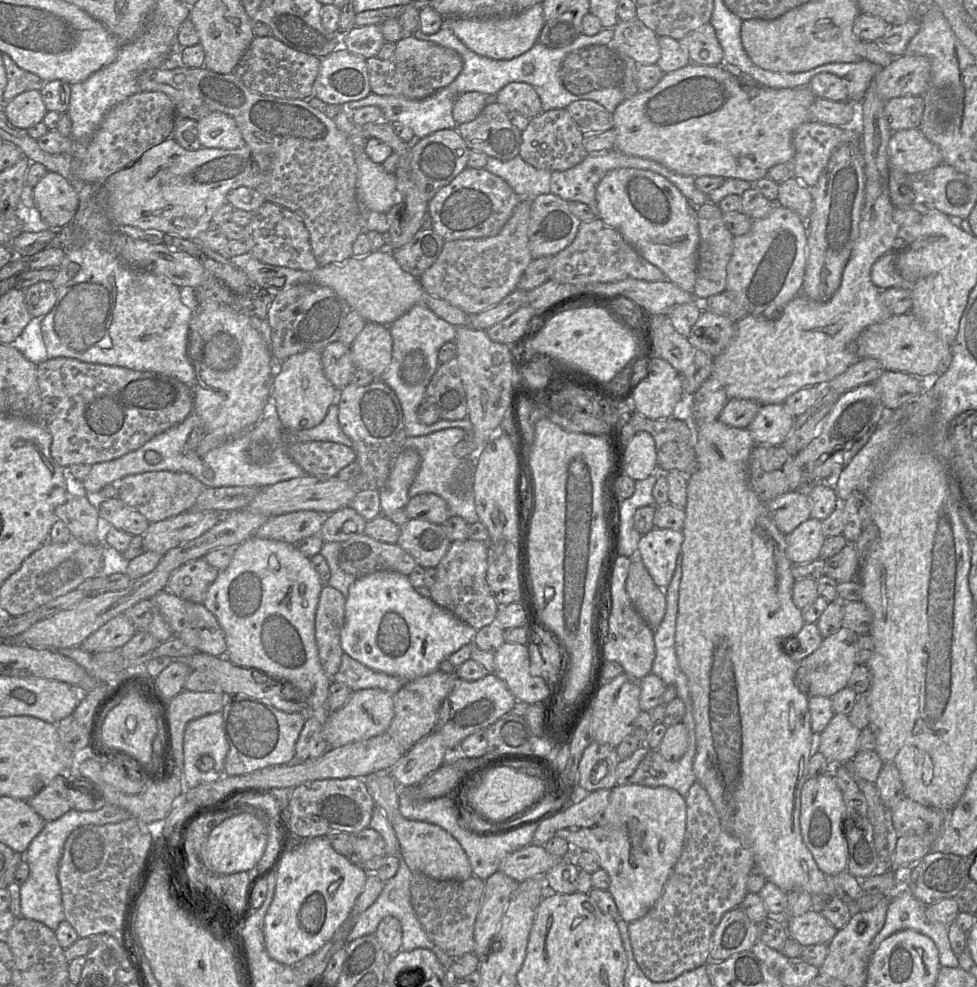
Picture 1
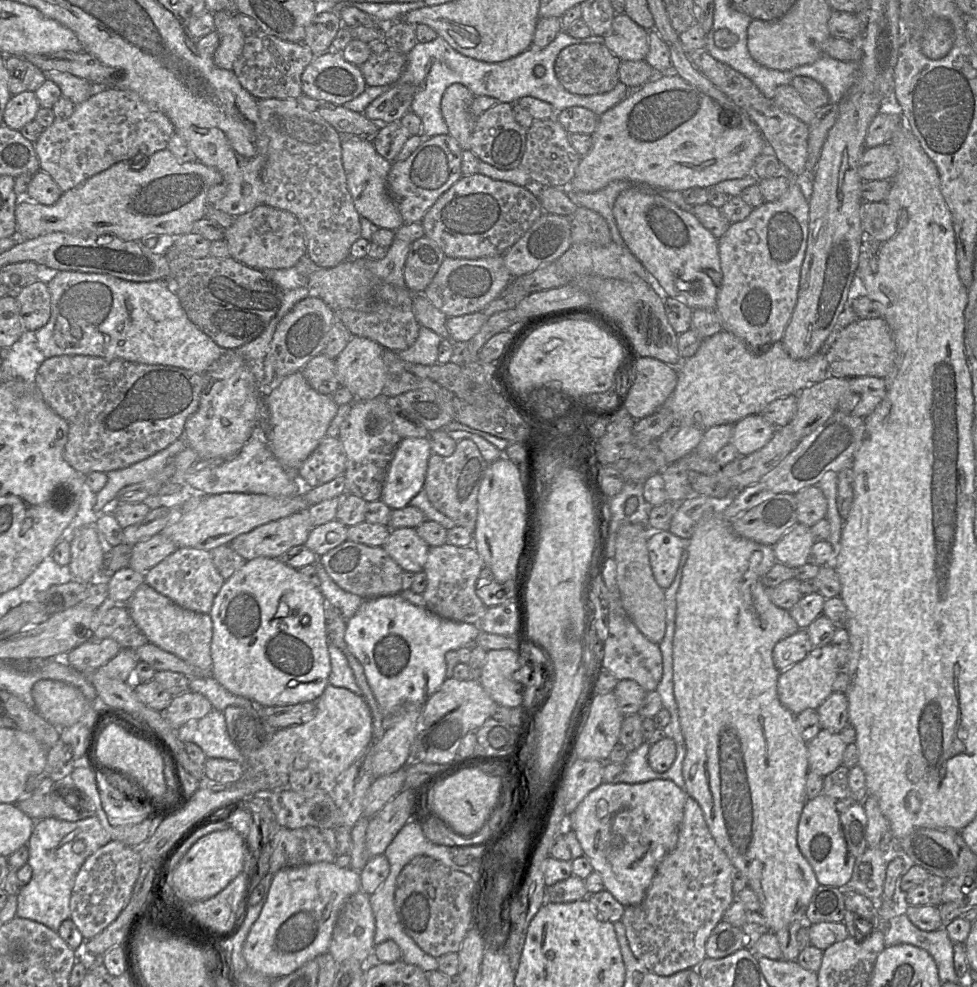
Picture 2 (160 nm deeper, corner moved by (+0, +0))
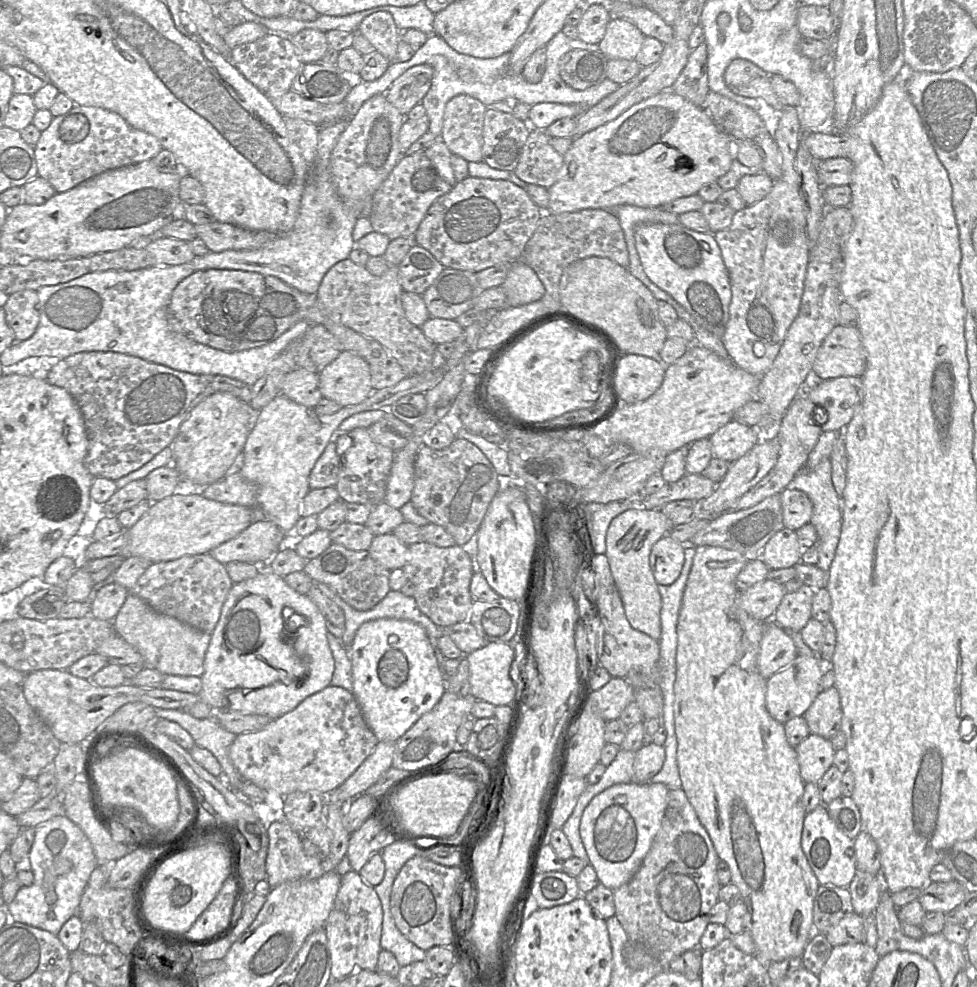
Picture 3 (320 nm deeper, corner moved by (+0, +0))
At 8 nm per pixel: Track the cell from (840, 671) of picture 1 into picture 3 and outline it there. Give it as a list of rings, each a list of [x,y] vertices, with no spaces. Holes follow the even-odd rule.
[[[798,655],[788,666],[772,675],[767,680],[766,708],[770,716],[785,724],[795,717],[803,716],[818,694],[821,692],[820,681],[825,665],[817,656]]]

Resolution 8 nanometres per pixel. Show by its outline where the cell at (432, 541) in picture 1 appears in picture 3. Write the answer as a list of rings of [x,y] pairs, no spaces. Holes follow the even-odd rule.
[[[393,533],[375,536],[368,549],[373,560],[392,571],[402,569],[406,563],[408,546]]]

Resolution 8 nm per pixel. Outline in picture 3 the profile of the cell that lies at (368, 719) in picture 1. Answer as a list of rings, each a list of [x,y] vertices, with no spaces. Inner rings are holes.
[[[328,686],[304,699],[294,710],[276,719],[272,719],[271,722],[261,730],[237,735],[230,746],[229,756],[244,781],[249,781],[261,789],[272,790],[282,796],[286,796],[296,791],[315,791],[325,796],[343,784],[357,770],[357,768],[371,754],[378,742],[377,737],[366,724],[360,706],[354,695],[344,688]]]

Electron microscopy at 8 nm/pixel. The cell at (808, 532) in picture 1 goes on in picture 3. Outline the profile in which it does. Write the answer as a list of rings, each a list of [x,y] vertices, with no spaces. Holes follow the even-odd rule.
[[[783,528],[768,541],[759,557],[769,569],[776,570],[794,567],[801,562],[802,553],[796,531]]]

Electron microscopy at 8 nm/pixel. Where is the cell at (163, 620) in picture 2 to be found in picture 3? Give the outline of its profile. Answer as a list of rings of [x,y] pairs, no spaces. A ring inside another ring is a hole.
[[[132,593],[128,594],[112,623],[115,633],[139,651],[145,667],[151,667],[163,675],[201,677],[204,673],[204,657],[211,640],[210,633],[155,611]]]

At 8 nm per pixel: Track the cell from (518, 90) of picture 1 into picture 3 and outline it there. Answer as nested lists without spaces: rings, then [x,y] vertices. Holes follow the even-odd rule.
[[[535,104],[530,107],[529,126],[531,129],[545,130],[556,120],[562,118],[578,118],[585,109],[577,104]]]

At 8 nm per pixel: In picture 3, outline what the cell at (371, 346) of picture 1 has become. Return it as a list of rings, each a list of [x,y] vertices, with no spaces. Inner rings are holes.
[[[350,351],[340,352],[338,357],[318,374],[319,389],[323,398],[333,400],[341,407],[359,404],[373,392],[368,363]]]

